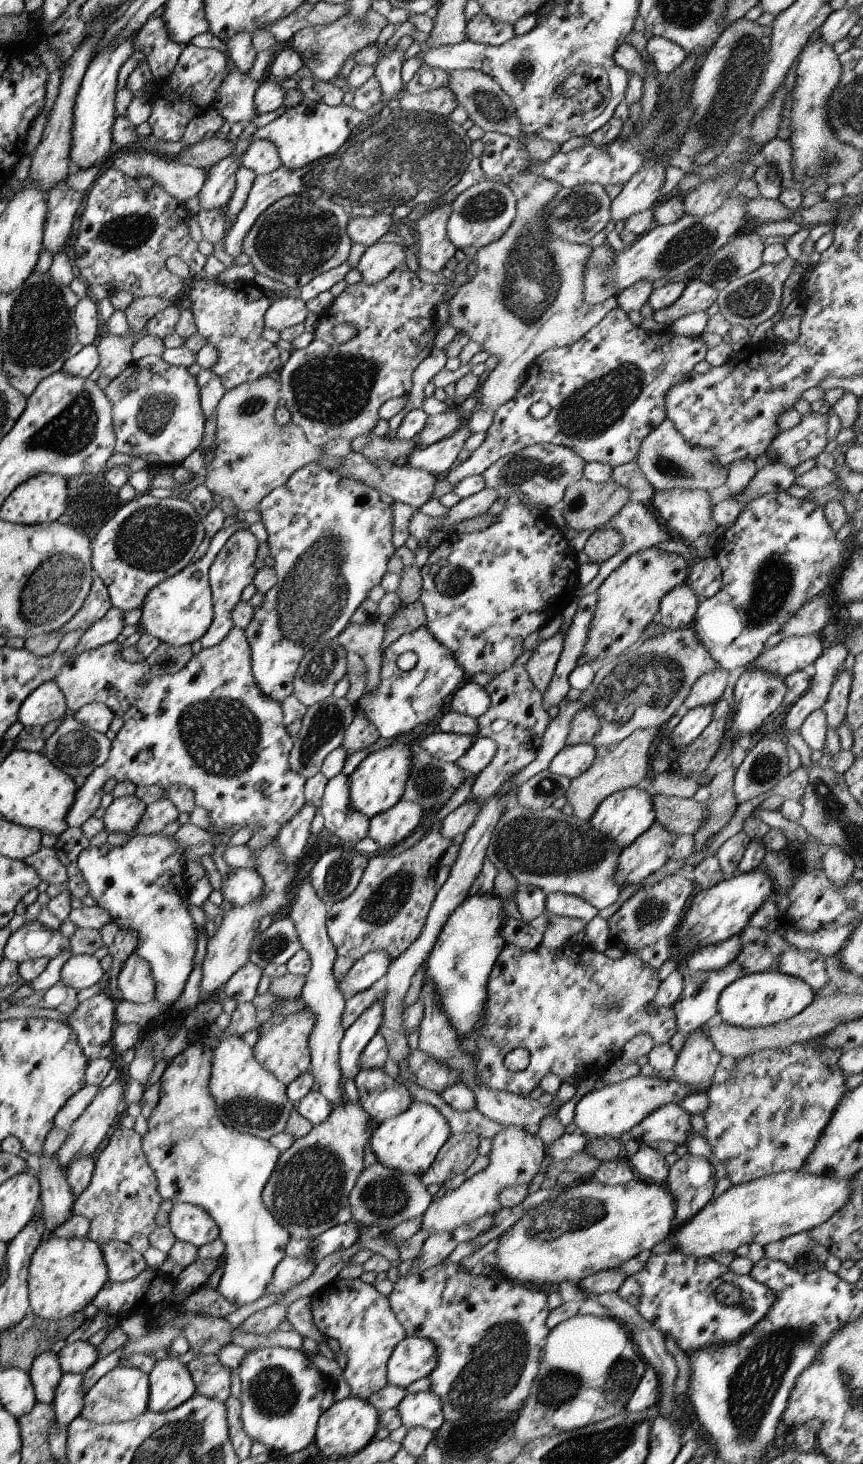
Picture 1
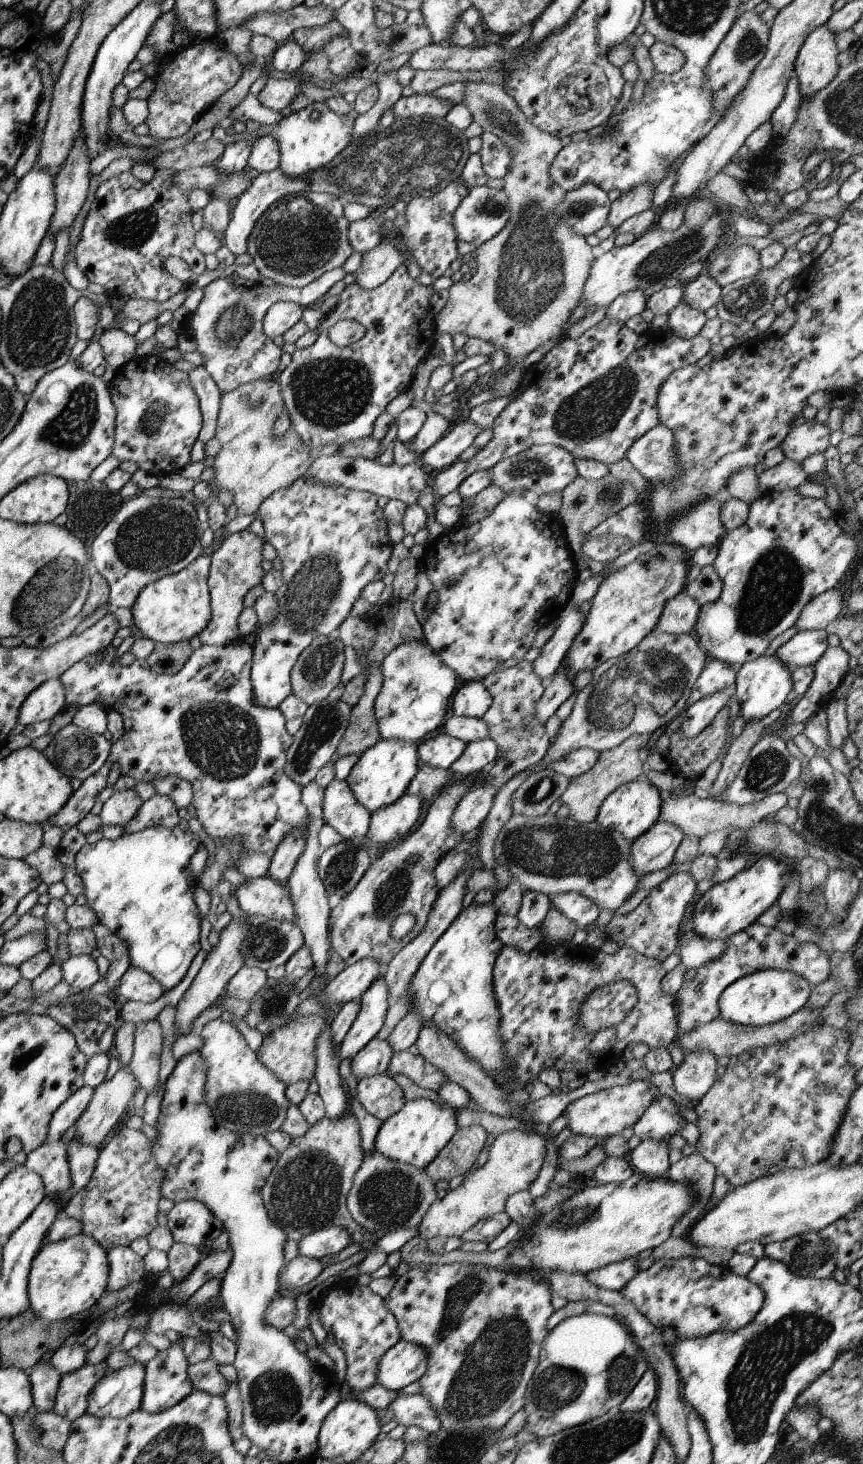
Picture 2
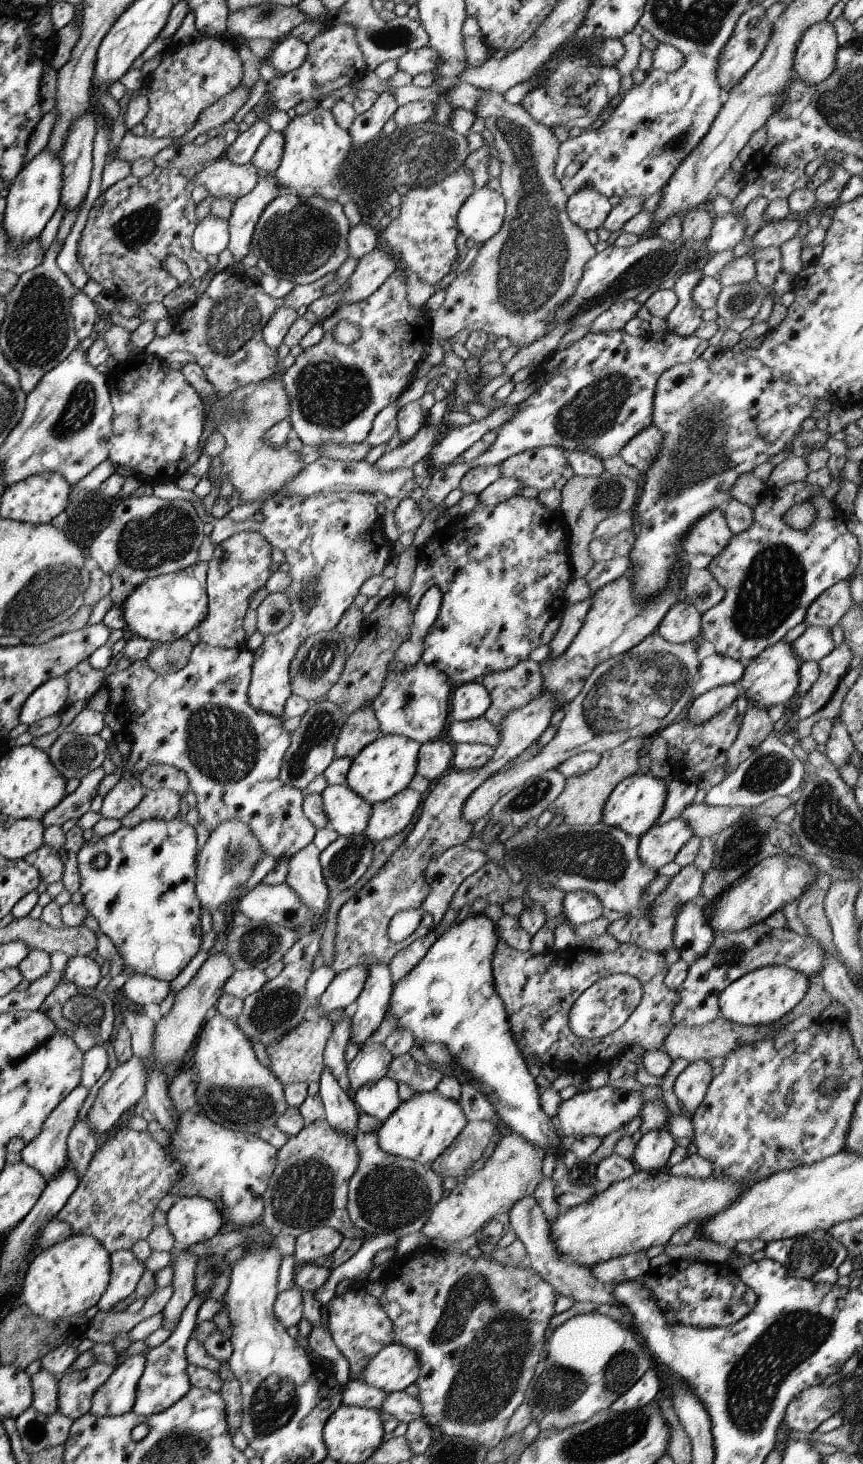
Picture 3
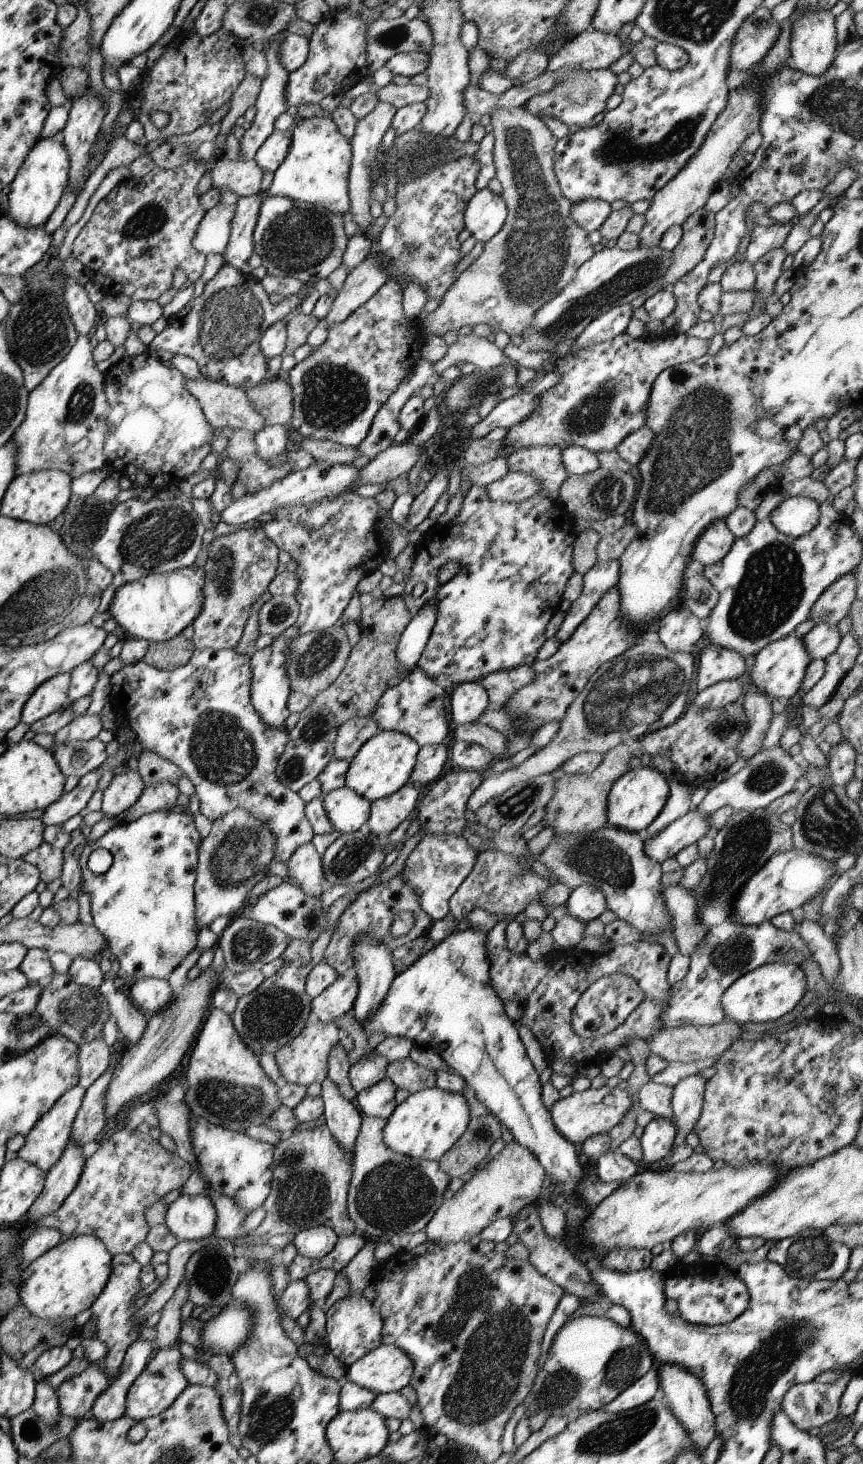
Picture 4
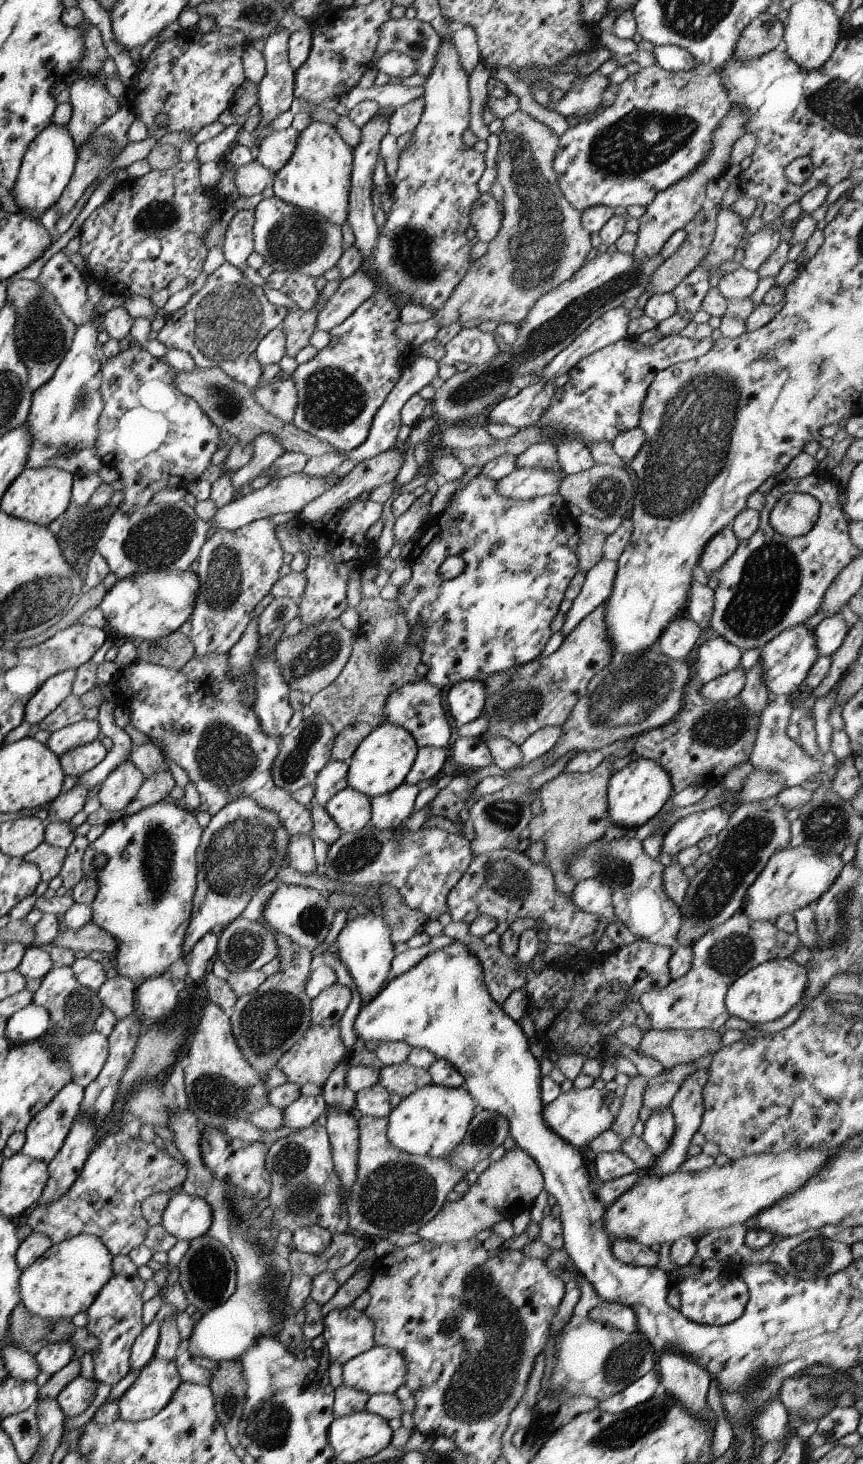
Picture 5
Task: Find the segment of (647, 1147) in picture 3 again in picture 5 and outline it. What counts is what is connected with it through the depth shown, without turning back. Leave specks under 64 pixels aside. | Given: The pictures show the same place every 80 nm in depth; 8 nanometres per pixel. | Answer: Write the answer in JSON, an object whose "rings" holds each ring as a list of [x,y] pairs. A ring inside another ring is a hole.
{"rings":[[[651,1111],[651,1115],[644,1122],[642,1130],[643,1142],[650,1148],[655,1159],[667,1148],[674,1131],[674,1120],[671,1111]]]}

